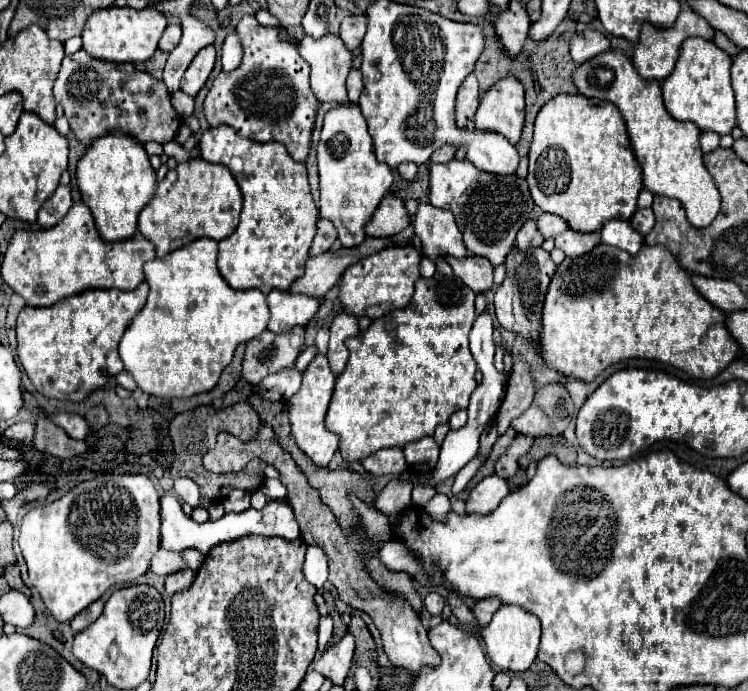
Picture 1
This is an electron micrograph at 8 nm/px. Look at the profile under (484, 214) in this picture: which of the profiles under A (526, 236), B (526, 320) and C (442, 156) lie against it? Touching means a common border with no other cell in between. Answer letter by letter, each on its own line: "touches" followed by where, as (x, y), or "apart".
A: touches (520, 228)
B: touches (507, 253)
C: touches (442, 162)

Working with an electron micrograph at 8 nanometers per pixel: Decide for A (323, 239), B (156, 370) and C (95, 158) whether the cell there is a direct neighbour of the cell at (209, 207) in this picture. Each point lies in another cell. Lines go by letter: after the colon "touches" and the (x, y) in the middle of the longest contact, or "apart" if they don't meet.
A: apart
B: touches (188, 244)
C: touches (145, 205)

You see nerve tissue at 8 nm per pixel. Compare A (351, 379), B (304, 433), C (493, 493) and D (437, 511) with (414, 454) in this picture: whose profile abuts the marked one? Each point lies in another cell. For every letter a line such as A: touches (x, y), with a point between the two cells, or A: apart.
A: touches (416, 440)
B: apart
C: apart
D: apart

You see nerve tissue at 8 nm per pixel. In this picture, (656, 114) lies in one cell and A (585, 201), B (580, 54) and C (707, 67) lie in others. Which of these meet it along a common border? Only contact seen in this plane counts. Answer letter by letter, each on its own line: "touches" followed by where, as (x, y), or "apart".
A: touches (624, 125)
B: touches (593, 57)
C: touches (671, 115)

